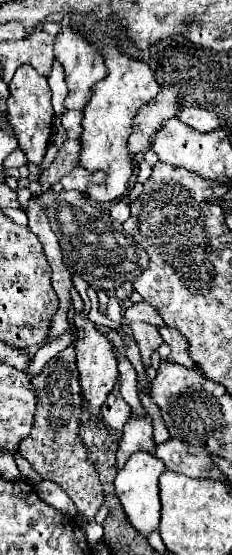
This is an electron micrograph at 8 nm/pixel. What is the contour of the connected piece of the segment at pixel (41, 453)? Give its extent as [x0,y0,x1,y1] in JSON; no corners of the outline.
[18,346,104,520]

